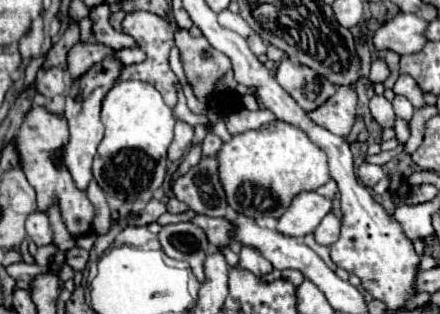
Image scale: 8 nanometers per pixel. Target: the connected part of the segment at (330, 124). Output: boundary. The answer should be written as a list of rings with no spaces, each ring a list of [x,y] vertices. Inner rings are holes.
[[[350,85],[336,87],[336,93],[316,111],[308,113],[312,121],[326,127],[334,135],[346,137],[352,131],[356,115],[356,91]]]

